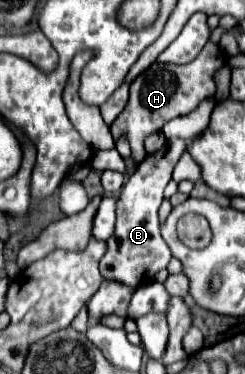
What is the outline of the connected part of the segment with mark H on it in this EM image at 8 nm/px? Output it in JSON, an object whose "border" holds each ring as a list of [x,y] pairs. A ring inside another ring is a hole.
{"border":[[[207,42],[199,56],[191,60],[189,64],[163,64],[155,62],[151,64],[143,74],[139,74],[131,84],[131,96],[127,102],[127,108],[117,116],[117,120],[111,124],[111,134],[117,140],[119,136],[125,136],[131,144],[133,160],[139,164],[145,158],[145,138],[159,132],[163,124],[167,124],[171,118],[177,118],[181,114],[193,112],[205,98],[215,96],[215,72],[225,64],[225,56],[221,54],[219,46],[213,42]]]}

